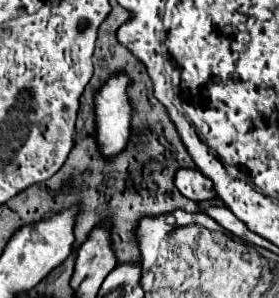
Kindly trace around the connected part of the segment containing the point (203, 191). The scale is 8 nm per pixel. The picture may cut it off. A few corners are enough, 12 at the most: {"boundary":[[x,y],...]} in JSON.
{"boundary":[[180,169],[176,187],[198,203],[216,197],[214,183],[198,169]]}

